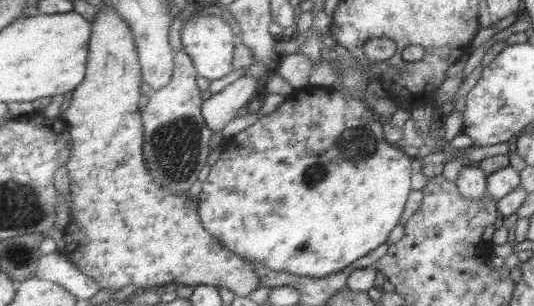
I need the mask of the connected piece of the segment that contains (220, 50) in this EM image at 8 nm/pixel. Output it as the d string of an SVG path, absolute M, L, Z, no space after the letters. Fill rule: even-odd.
M194 16L182 28L182 43L185 50L196 61L201 76L210 81L222 80L234 72L234 60L237 56L238 41L234 28L224 16Z

